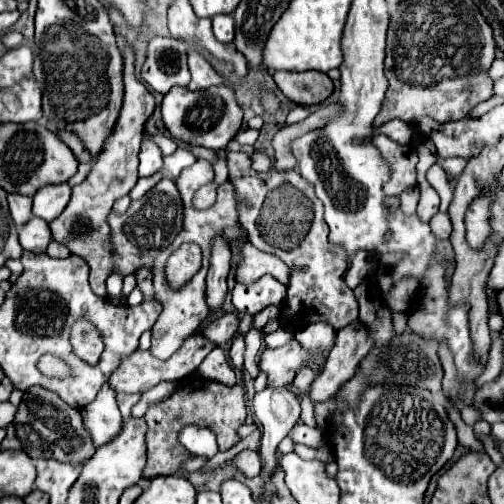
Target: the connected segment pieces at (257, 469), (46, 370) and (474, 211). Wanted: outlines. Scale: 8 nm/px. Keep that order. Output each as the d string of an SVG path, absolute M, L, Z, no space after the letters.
M241 451L233 461L231 461L231 465L239 471L239 473L243 473L243 477L247 477L247 479L251 479L251 477L257 477L259 473L261 473L261 463L259 463L259 455L257 455L257 451Z
M45 355L41 357L41 361L37 363L37 367L43 371L45 377L57 377L57 379L65 379L71 375L69 365L65 365L57 355Z
M481 191L481 197L475 197L465 213L467 241L473 249L481 249L489 241L489 193Z

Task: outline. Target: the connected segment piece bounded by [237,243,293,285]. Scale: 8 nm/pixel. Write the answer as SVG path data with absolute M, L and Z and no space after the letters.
M245 243L243 257L241 257L241 263L237 269L237 281L239 283L247 283L247 281L251 283L265 273L271 273L283 285L287 285L291 275L293 275L293 269L289 265L285 265L279 257L275 257L271 253L261 253L251 243Z

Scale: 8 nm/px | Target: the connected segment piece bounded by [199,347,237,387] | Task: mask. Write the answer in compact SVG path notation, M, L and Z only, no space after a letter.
M215 347L207 357L205 361L199 365L199 373L201 377L205 379L211 379L211 381L221 381L223 385L229 385L233 387L237 381L235 381L235 373L231 369L231 365L227 363L225 359L225 351L221 347Z

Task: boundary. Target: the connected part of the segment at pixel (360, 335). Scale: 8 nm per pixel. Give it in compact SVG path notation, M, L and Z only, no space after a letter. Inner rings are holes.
M357 319L357 325L353 325L353 329L349 329L349 325L341 329L323 371L311 385L311 399L315 403L331 399L339 391L339 387L353 377L359 361L371 347L373 341L369 341L369 333L365 333L365 325L361 325L361 319Z

